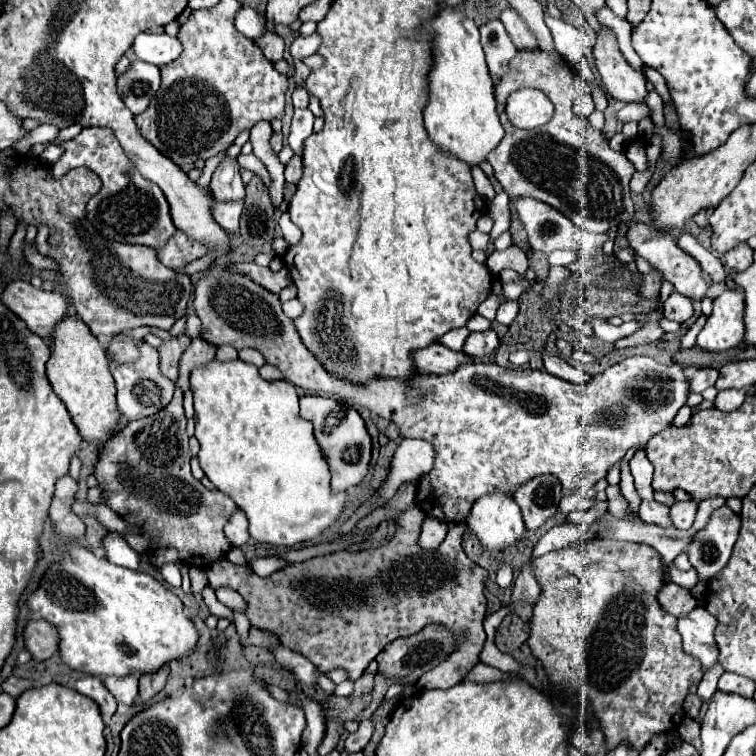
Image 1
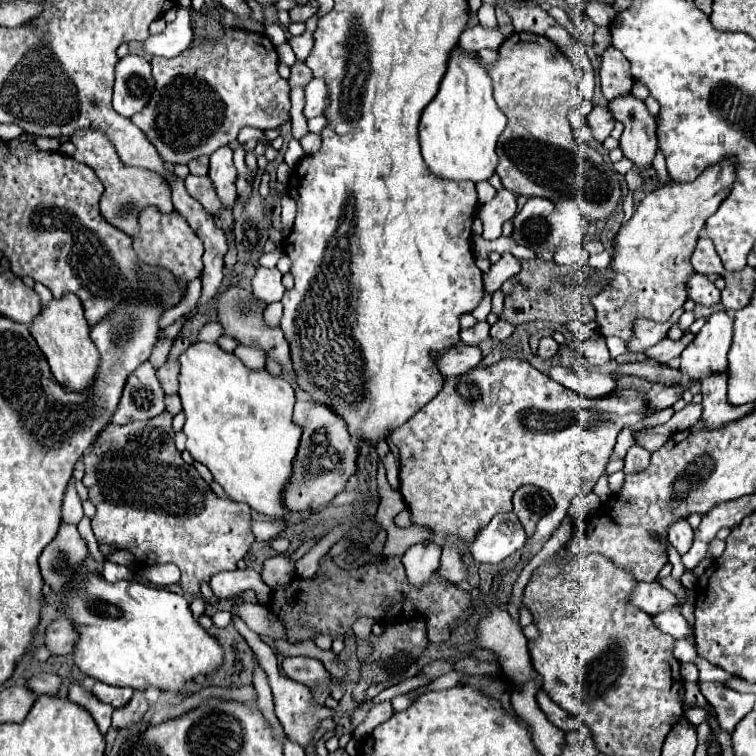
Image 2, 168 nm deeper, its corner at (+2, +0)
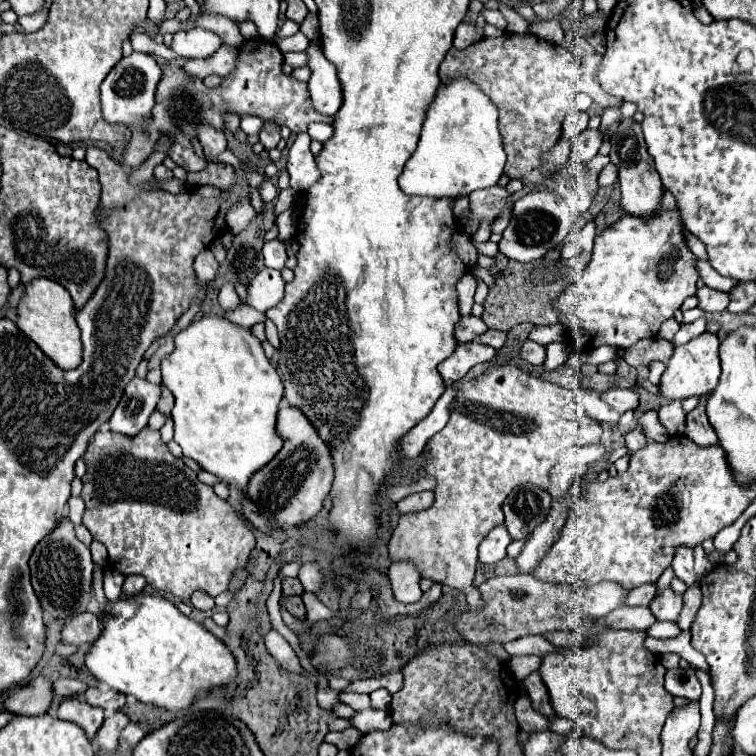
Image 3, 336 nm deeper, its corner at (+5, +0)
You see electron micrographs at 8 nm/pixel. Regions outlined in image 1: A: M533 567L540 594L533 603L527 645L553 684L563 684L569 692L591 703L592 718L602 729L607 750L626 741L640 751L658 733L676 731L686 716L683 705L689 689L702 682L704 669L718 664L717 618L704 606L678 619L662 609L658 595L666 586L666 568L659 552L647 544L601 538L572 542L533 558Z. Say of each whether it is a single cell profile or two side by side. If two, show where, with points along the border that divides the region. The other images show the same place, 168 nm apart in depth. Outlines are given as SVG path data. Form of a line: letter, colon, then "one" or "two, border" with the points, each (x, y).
A: two, border (678, 619), (676, 628), (684, 651), (694, 657), (704, 668)

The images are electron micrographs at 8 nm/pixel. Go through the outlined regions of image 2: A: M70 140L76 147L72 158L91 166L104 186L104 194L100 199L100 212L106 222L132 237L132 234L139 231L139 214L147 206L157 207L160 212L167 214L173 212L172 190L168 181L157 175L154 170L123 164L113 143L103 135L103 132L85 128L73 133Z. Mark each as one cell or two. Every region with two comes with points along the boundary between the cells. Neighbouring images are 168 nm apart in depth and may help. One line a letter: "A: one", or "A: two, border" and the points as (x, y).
A: one

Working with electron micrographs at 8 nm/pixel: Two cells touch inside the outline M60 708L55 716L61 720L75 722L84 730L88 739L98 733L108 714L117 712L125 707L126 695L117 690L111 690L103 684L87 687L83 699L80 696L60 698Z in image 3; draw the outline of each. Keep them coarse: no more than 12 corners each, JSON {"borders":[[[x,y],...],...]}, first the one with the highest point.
{"borders":[[[101,684],[83,699],[111,714],[125,707],[126,695]],[[80,696],[60,698],[55,716],[75,722],[88,739],[98,733],[107,712]]]}

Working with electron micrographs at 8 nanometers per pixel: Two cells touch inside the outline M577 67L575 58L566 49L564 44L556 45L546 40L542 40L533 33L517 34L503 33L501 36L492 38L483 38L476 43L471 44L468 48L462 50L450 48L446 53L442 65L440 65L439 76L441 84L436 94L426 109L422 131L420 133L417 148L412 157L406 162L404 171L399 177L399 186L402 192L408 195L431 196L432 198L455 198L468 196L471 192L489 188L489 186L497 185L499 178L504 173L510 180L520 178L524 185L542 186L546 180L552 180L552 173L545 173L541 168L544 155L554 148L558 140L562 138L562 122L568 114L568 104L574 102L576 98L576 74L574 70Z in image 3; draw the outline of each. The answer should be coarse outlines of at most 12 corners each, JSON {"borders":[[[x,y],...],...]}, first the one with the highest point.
{"borders":[[[504,32],[450,48],[441,83],[469,78],[496,104],[503,173],[541,163],[576,98],[575,58]],[[440,84],[399,186],[458,199],[497,185],[496,104]]]}

